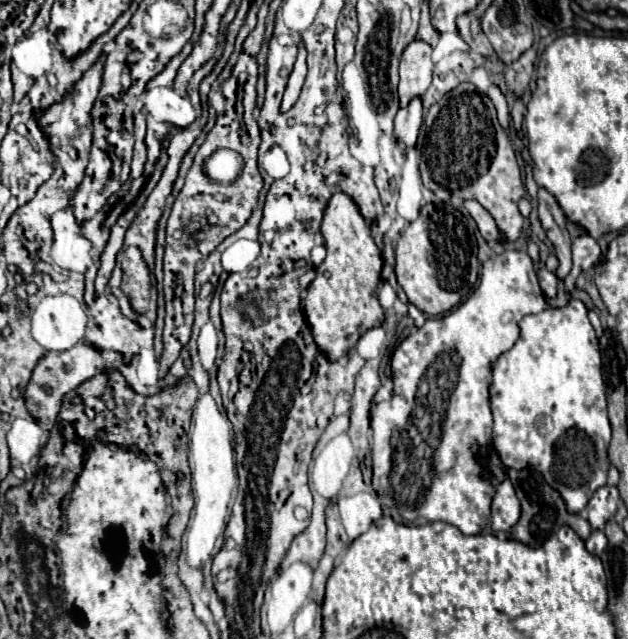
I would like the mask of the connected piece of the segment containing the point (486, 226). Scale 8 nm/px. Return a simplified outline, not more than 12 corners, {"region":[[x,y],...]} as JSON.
{"region":[[477,201],[463,207],[475,219],[485,241],[495,241],[499,229],[495,219]]}

